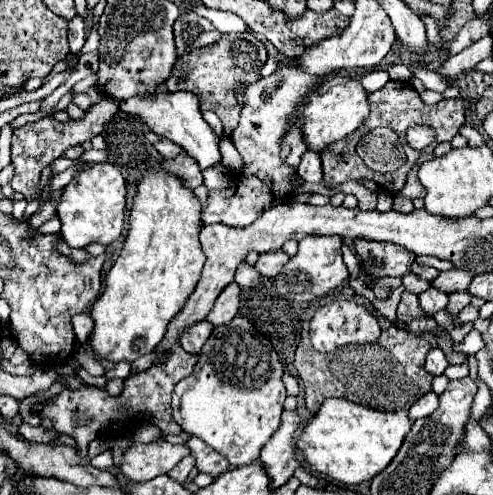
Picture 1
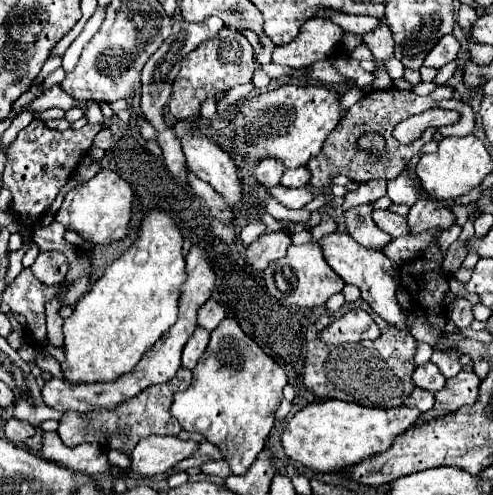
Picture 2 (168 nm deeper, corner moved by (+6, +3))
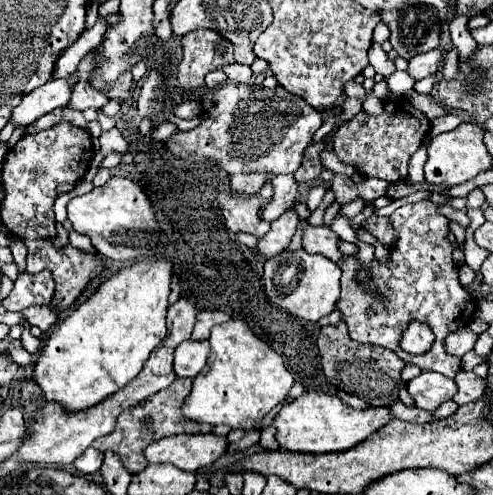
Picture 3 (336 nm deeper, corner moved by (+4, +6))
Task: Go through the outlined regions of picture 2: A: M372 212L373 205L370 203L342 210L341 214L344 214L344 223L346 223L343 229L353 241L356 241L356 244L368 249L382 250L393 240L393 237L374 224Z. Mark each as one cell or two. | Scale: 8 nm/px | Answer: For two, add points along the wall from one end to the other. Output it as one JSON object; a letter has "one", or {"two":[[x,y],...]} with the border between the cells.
{"A":"one"}

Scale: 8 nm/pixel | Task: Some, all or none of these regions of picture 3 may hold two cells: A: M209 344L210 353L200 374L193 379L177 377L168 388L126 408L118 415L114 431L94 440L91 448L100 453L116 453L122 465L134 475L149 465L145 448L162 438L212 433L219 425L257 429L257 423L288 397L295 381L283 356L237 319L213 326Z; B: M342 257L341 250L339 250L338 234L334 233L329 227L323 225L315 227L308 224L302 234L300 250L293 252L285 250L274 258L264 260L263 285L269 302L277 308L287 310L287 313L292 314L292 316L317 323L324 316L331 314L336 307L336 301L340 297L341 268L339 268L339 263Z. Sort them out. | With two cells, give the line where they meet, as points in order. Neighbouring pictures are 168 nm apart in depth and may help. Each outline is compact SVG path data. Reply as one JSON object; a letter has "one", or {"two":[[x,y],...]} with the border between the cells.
{"A":{"two":[[193,379],[191,381],[191,390],[181,405],[181,412],[190,419],[215,426]]},"B":{"two":[[301,249],[309,253],[321,254],[338,264]]}}

